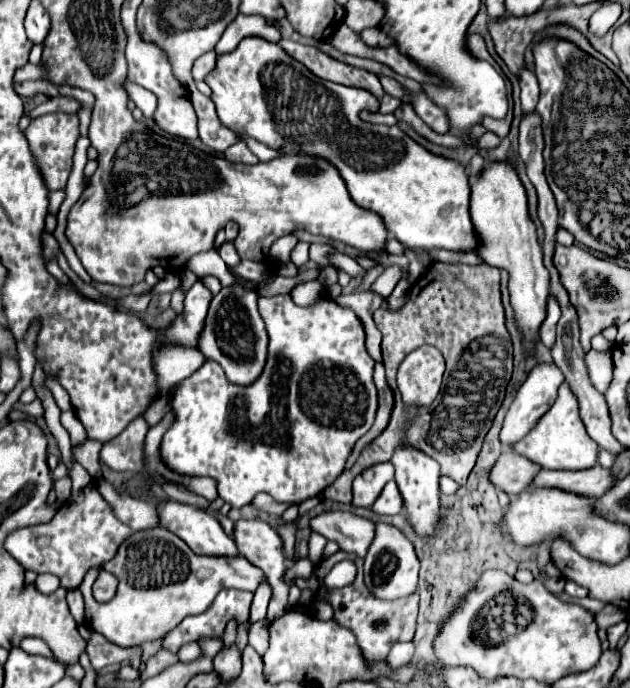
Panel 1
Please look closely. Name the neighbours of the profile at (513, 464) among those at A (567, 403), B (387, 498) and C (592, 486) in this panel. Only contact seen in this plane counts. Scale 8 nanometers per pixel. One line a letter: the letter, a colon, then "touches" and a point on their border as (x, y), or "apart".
A: touches (526, 458)
B: apart
C: touches (533, 478)

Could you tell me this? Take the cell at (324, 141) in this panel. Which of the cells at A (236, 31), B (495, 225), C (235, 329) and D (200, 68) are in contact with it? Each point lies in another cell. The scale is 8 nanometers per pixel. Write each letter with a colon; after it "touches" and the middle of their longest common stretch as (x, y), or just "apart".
A: touches (247, 37)
B: touches (470, 217)
C: apart
D: touches (213, 69)

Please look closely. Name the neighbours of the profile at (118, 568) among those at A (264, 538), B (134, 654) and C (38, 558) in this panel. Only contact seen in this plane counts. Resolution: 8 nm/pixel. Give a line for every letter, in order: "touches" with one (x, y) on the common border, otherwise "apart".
A: touches (252, 563)
B: touches (112, 642)
C: touches (116, 550)

